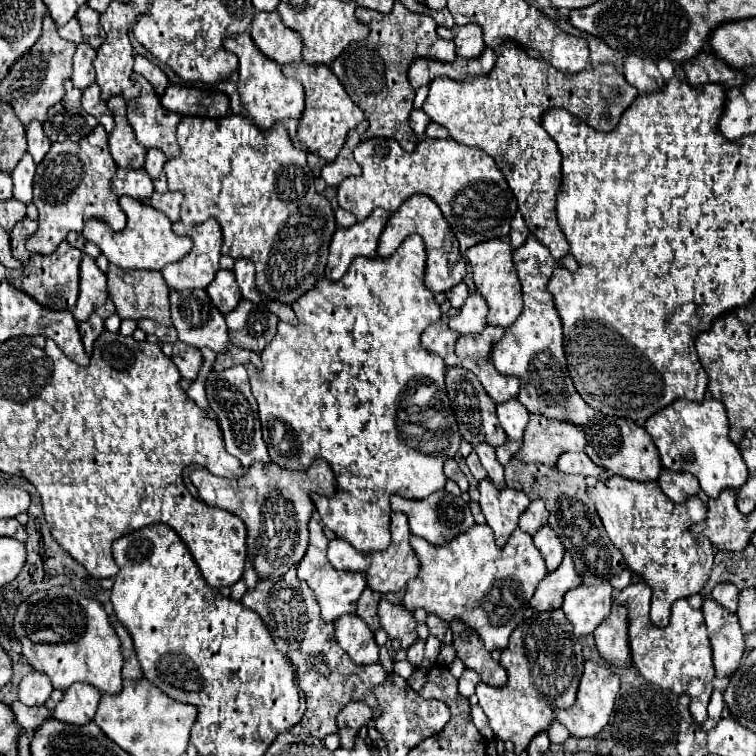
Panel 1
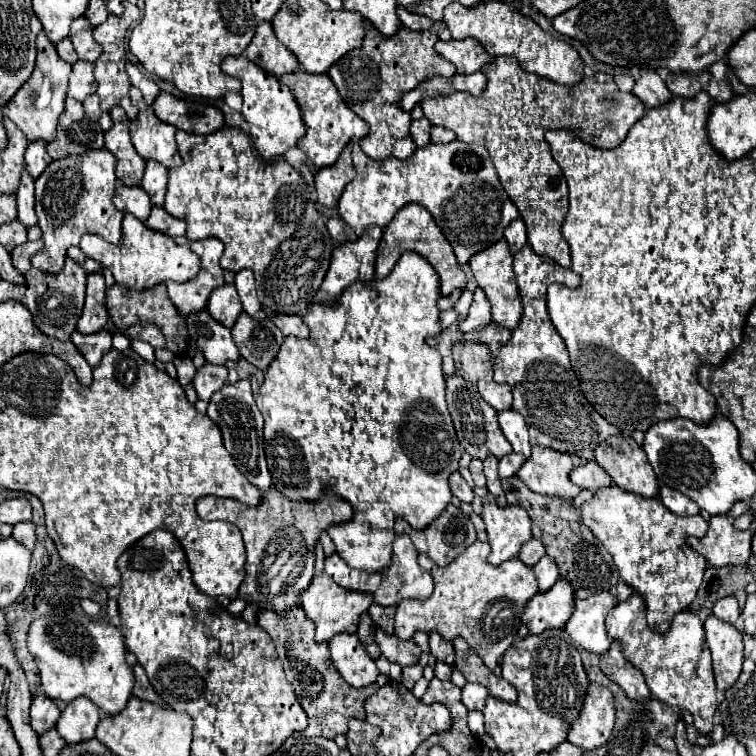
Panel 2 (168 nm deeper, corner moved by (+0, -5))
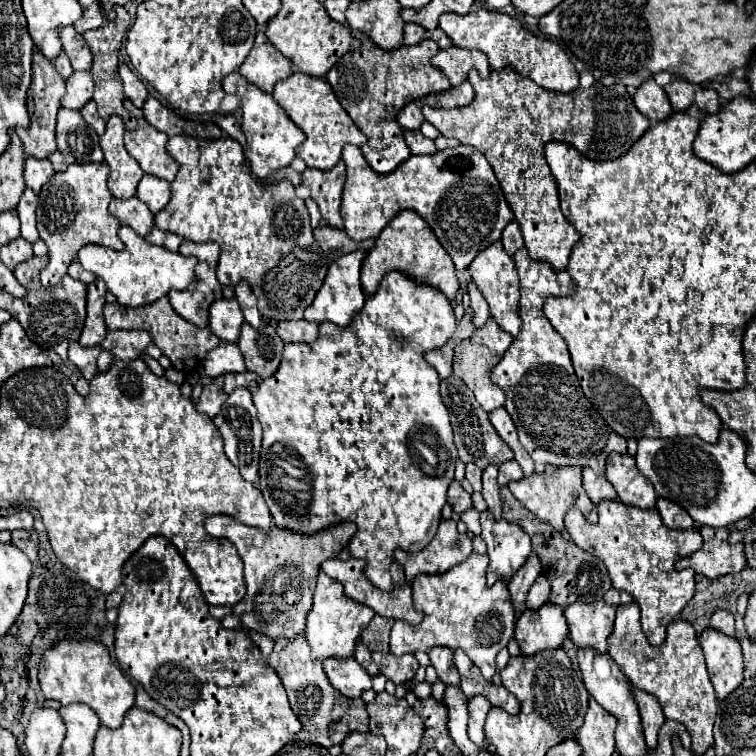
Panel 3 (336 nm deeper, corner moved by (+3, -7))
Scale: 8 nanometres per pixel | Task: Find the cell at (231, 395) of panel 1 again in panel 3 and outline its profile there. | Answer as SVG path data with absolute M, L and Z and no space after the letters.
M248 388L234 390L232 396L224 402L224 410L214 418L222 438L224 438L224 452L228 460L240 470L244 480L258 484L258 456L260 456L260 440L262 440L262 426L256 418L256 406L252 402L252 394Z

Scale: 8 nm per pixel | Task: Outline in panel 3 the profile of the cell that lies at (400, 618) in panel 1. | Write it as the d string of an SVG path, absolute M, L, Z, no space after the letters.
M374 652L372 660L378 664L380 674L384 674L388 680L392 680L396 686L398 684L406 684L414 678L416 670L418 670L418 662L414 658L414 654L404 654L400 658L396 658L394 654L382 654L382 652Z

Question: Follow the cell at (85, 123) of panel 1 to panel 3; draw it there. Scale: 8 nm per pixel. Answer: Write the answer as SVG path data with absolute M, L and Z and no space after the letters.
M62 108L58 112L56 142L58 150L52 154L52 158L48 158L56 172L64 172L70 164L90 164L104 160L96 130L92 130L92 126L88 126L74 110Z

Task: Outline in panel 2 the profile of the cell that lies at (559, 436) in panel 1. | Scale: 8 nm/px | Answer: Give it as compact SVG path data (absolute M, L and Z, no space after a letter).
M533 446L531 458L525 460L517 476L539 494L563 496L567 500L573 500L581 492L581 488L571 484L569 472L581 464L583 460L575 454L559 452L545 446Z

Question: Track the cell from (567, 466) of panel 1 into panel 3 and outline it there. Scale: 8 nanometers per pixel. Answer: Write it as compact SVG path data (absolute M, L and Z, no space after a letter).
M584 470L582 476L584 476L584 480L582 480L584 482L584 490L590 496L594 506L598 506L602 500L616 498L616 492L612 490L612 484L606 478L596 476L592 470Z

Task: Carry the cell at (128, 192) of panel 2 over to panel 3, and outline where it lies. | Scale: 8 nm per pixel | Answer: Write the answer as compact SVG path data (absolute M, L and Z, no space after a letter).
M132 196L130 200L116 200L114 198L110 202L110 214L116 216L122 224L134 228L140 236L146 236L154 228L152 212L136 196Z

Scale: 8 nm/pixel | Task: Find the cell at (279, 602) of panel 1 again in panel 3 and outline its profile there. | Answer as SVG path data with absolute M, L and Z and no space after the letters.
M304 636L290 640L290 642L276 640L274 652L270 654L268 664L280 676L280 680L286 688L290 706L292 706L294 714L298 716L298 720L302 722L302 730L298 732L300 740L330 748L334 744L342 744L342 740L352 732L362 732L362 734L370 732L366 704L360 698L356 702L352 702L350 698L344 698L338 690L332 688L328 678L324 678L324 670L322 670L320 662L312 660L310 648L308 648Z

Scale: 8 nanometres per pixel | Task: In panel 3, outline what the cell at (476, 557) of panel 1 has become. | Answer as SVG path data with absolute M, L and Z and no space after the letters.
M474 552L444 574L420 574L412 586L412 592L414 606L424 614L424 618L420 626L408 626L406 622L396 620L390 632L390 652L402 656L418 650L428 652L434 646L446 646L450 650L462 648L480 668L482 676L492 680L496 672L496 654L506 648L508 640L514 636L516 622L512 622L512 610L508 610L508 588L500 586L500 582L488 588L486 568L488 556Z

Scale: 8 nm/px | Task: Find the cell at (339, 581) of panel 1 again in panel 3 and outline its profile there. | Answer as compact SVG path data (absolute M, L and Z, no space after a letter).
M322 570L318 578L318 586L314 592L314 606L308 612L306 624L306 640L312 648L312 658L350 658L354 656L354 644L360 638L360 632L374 618L374 610L348 598L338 582L330 580Z

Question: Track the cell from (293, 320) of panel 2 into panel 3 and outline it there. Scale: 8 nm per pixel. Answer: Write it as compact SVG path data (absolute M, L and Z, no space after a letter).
M308 320L278 322L276 332L284 342L314 342L318 338L318 324Z

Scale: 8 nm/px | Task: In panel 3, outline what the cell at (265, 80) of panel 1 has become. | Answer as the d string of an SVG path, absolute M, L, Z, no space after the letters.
M238 72L224 78L224 90L228 94L240 96L242 100L242 112L244 112L242 132L246 136L246 158L256 178L266 178L276 170L288 166L294 160L296 148L304 142L306 134L288 118L288 114L272 98L272 94L260 92L256 86L246 82L246 78L242 78Z

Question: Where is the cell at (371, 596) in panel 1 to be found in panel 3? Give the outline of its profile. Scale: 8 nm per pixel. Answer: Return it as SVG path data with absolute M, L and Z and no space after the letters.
M356 642L356 654L354 654L356 662L370 674L370 676L378 676L380 670L378 666L372 662L372 656L370 656L370 650L362 644L362 642Z

